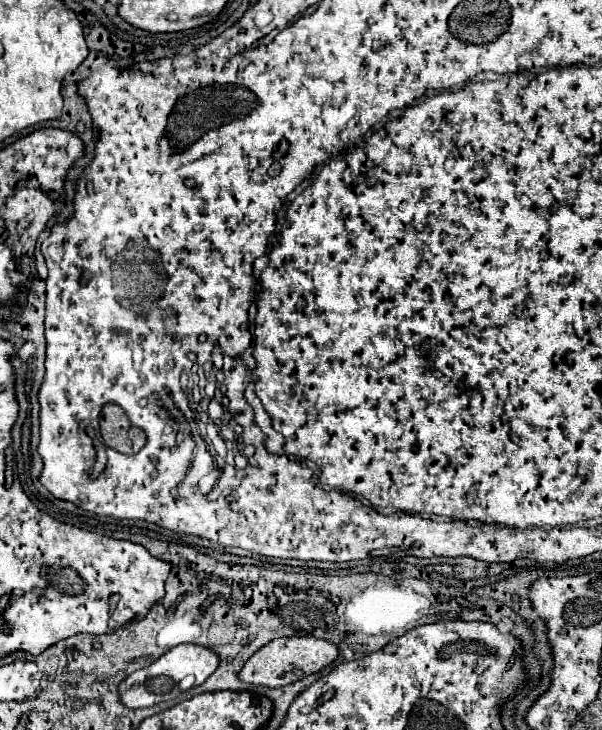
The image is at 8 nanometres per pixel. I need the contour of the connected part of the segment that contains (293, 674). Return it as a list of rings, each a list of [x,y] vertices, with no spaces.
[[[288,637],[288,639],[274,639],[262,649],[258,649],[242,667],[240,679],[252,685],[264,685],[264,687],[282,687],[290,685],[306,675],[318,673],[324,667],[328,667],[338,657],[338,647],[324,639],[314,637]]]

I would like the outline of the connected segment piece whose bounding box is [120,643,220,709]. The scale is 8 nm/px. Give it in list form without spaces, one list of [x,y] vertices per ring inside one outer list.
[[[184,643],[184,645],[176,645],[174,649],[170,649],[168,653],[164,653],[158,661],[154,661],[150,667],[144,667],[140,671],[134,671],[132,675],[128,675],[128,679],[124,679],[120,683],[120,693],[122,693],[122,701],[126,707],[130,709],[138,709],[138,707],[152,707],[160,701],[170,701],[174,699],[180,689],[178,683],[186,677],[186,675],[194,675],[196,677],[196,685],[202,685],[218,667],[220,657],[218,653],[214,653],[208,647],[202,645],[192,645],[192,643]]]

